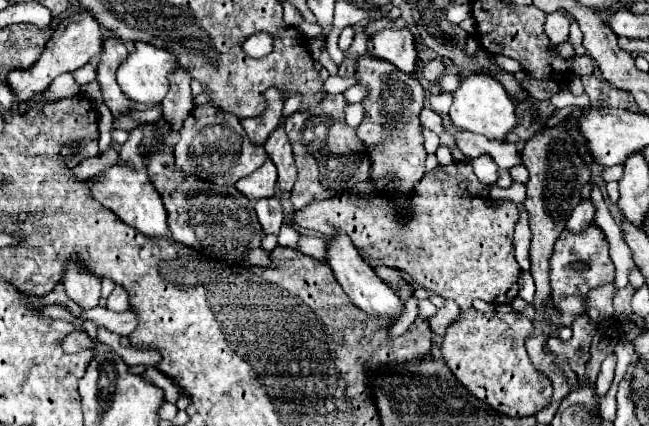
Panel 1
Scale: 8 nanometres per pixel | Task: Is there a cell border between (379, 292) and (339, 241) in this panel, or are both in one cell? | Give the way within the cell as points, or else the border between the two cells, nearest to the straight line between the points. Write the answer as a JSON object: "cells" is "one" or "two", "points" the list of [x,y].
{"cells":"one","points":[[357,280]]}

